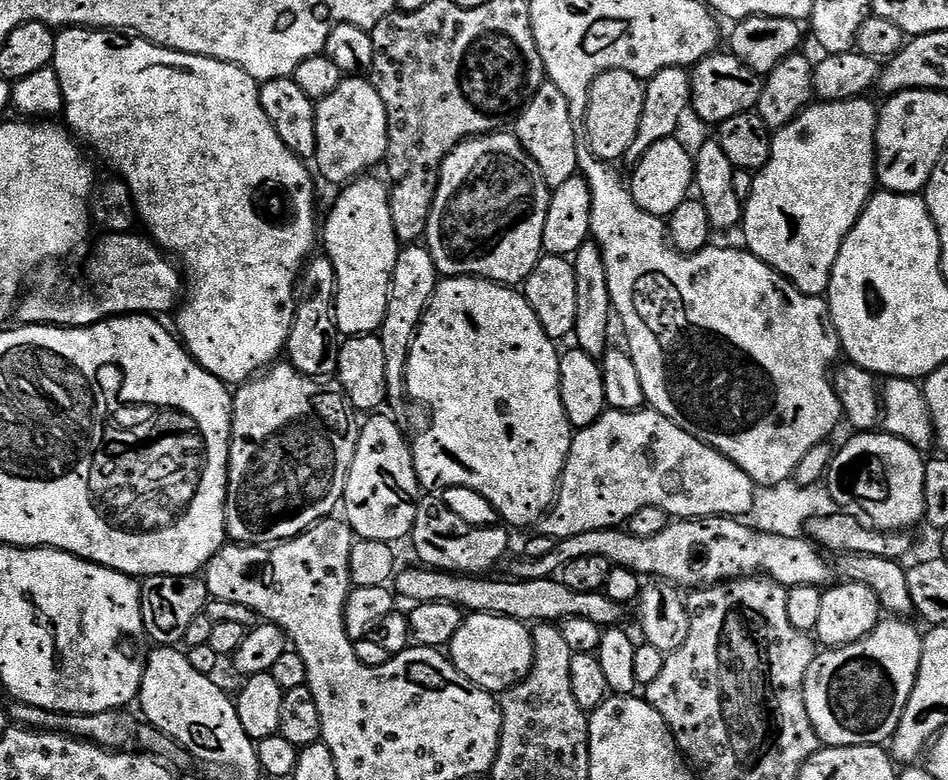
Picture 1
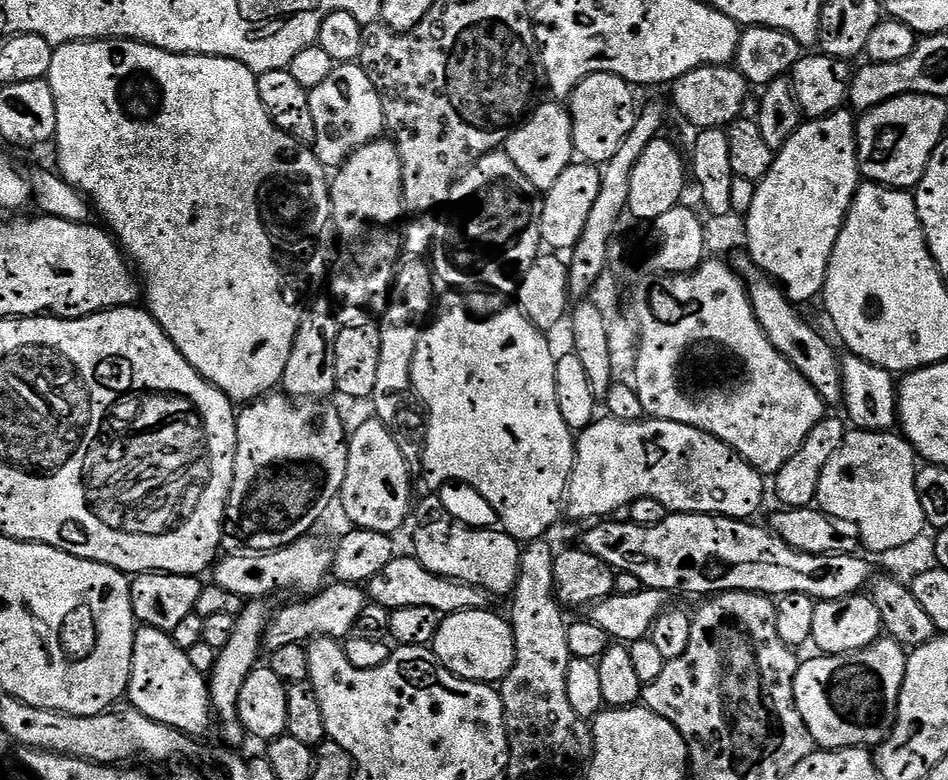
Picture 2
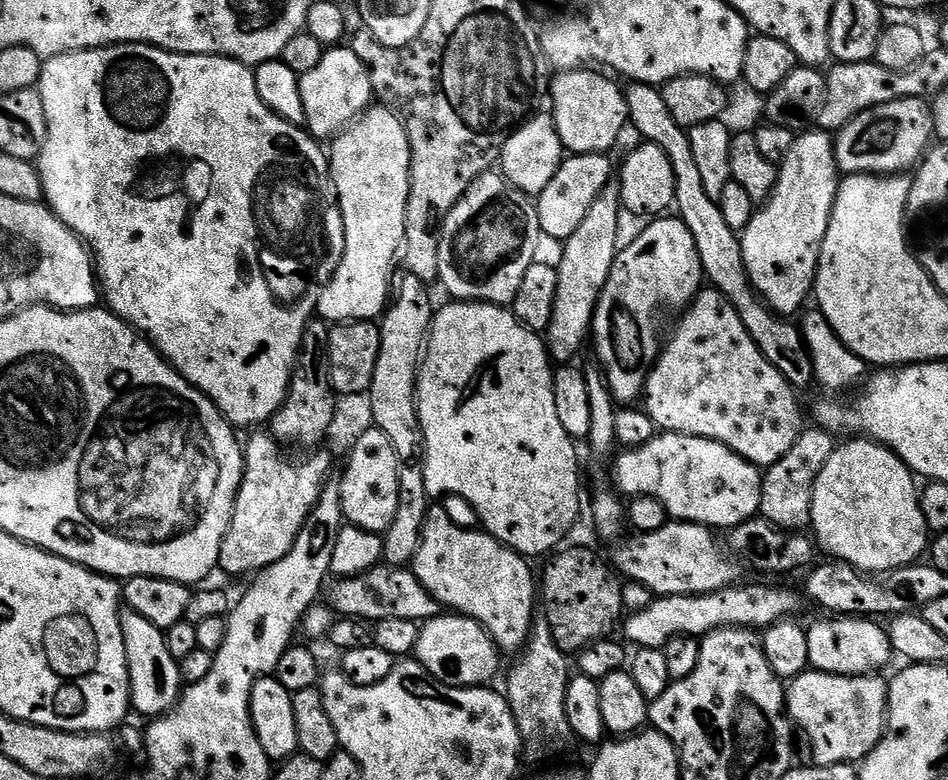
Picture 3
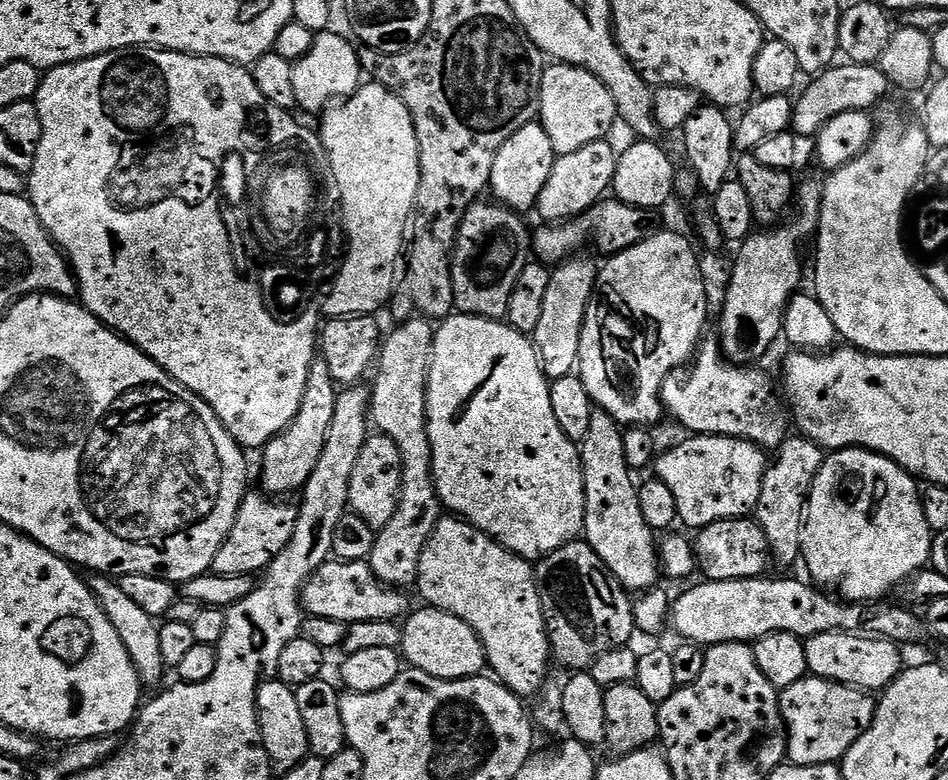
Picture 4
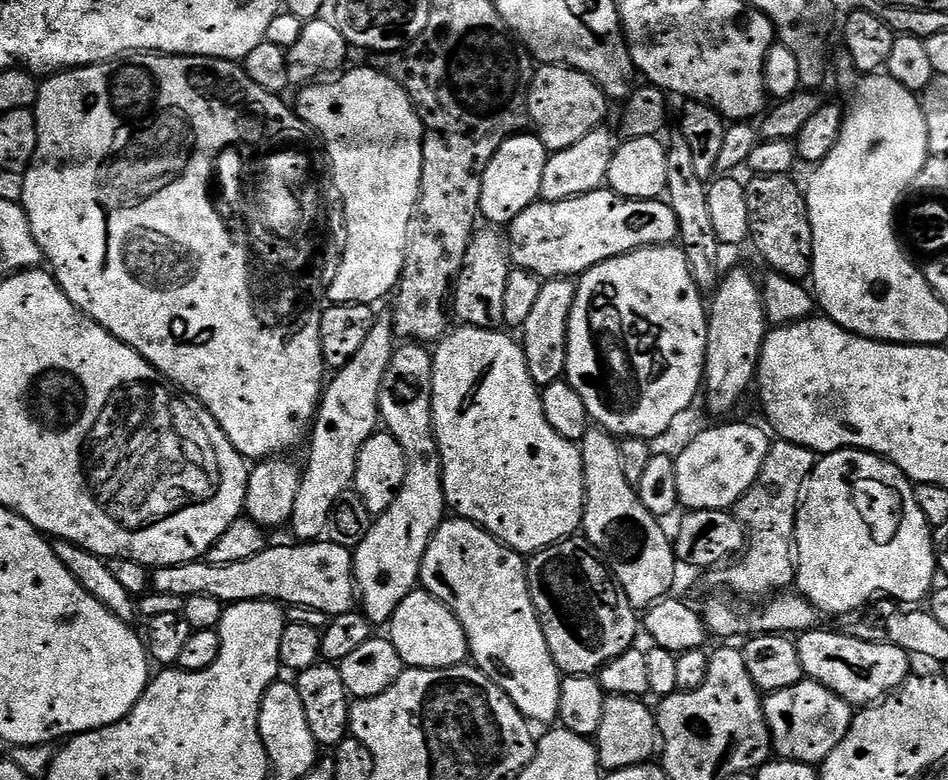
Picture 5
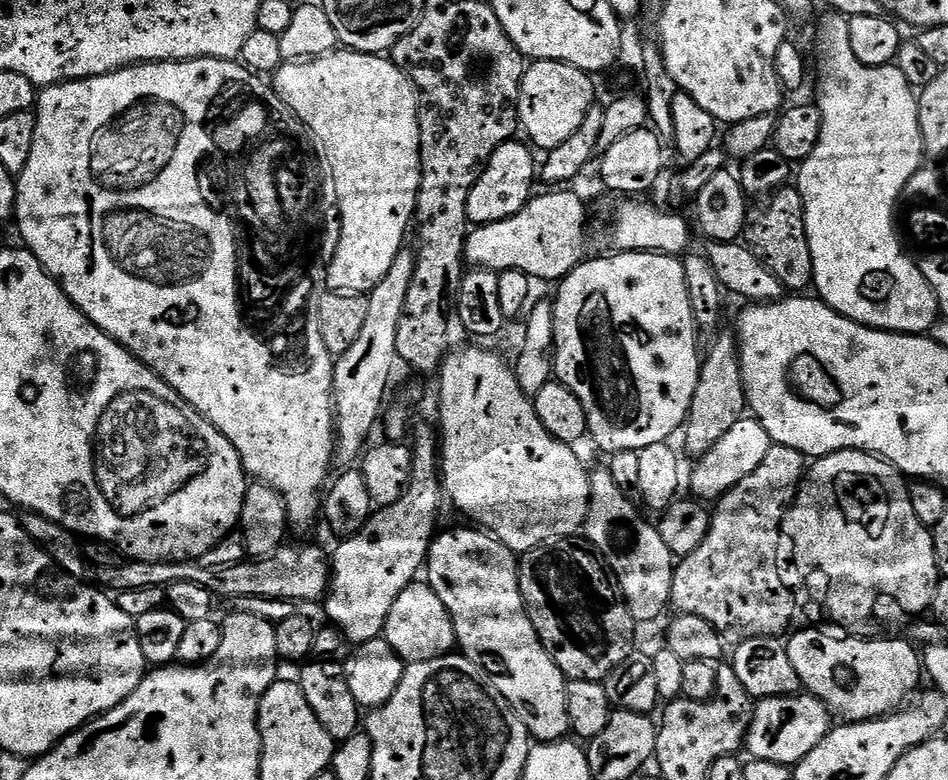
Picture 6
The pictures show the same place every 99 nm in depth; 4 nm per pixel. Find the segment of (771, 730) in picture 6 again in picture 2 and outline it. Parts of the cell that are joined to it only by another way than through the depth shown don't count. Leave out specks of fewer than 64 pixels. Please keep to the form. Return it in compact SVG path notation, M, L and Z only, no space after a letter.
M881 638L862 650L804 660L794 678L794 698L812 740L821 749L866 748L883 744L900 711L900 691L906 678L905 645Z

